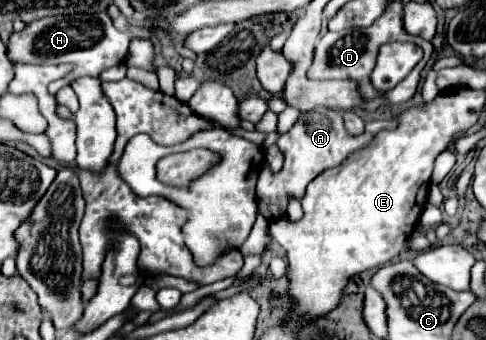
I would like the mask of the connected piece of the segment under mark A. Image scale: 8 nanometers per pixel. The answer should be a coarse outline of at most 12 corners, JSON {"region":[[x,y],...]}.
{"region":[[315,108],[279,136],[281,172],[259,172],[259,210],[281,218],[325,168],[365,146],[337,110]]}

